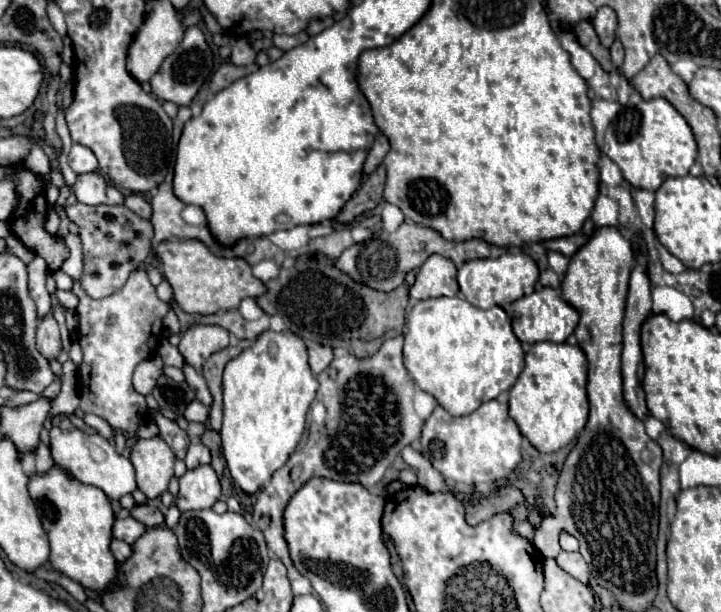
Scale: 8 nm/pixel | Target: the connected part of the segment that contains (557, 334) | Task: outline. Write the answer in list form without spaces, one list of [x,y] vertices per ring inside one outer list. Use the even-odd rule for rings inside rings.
[[[540,288],[534,294],[512,302],[512,328],[520,342],[566,342],[566,338],[574,332],[576,324],[578,312],[554,288]]]

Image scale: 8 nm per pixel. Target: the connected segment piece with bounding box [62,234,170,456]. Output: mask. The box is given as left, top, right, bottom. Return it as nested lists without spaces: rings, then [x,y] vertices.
[[[76,234],[66,236],[66,246],[70,256],[64,260],[62,270],[72,276],[74,288],[72,292],[78,296],[76,316],[78,316],[78,332],[80,346],[84,352],[84,360],[80,364],[80,410],[92,412],[104,418],[112,428],[118,428],[126,434],[128,444],[124,448],[124,456],[130,454],[132,444],[138,440],[134,436],[136,428],[148,420],[148,406],[144,396],[140,396],[132,388],[132,372],[134,368],[150,358],[158,346],[156,338],[162,338],[162,318],[170,310],[168,302],[162,302],[156,296],[156,288],[150,284],[148,274],[138,268],[130,274],[128,282],[114,292],[112,296],[94,300],[80,288],[82,276],[82,248],[80,238]]]

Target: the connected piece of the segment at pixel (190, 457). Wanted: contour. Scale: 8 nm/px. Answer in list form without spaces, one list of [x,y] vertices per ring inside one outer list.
[[[192,440],[188,446],[188,454],[186,454],[184,462],[188,468],[196,468],[200,464],[210,464],[210,450],[200,440]]]

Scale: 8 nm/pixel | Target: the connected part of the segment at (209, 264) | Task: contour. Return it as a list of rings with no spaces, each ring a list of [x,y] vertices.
[[[200,240],[162,242],[156,248],[164,276],[174,290],[174,300],[188,314],[216,314],[220,310],[238,308],[244,298],[258,298],[266,292],[266,284],[254,278],[250,264],[244,258],[222,258],[212,254]]]

